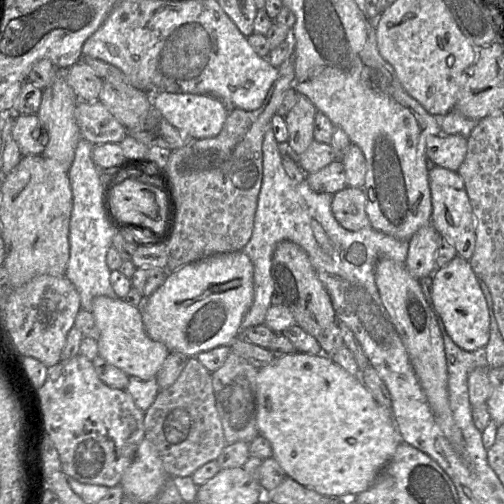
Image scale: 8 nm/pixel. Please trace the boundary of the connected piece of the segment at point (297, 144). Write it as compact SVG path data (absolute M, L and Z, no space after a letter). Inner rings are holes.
M298 95L296 104L285 116L290 153L301 155L314 140L314 121L317 111L315 105L306 96Z

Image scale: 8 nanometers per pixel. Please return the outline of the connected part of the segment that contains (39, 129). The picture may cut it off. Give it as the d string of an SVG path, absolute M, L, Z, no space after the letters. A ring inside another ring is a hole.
M15 115L12 136L22 156L42 155L49 140L38 115Z

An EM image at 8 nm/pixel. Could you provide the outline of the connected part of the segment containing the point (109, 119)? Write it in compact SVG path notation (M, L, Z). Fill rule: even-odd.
M79 101L74 116L81 138L92 145L120 144L128 135L128 129L100 101Z

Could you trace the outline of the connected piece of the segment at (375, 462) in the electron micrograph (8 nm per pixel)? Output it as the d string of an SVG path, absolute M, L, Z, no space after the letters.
M294 352L276 358L271 364L259 368L256 376L257 391L257 427L259 435L264 436L271 444L273 455L282 467L287 477L301 485L330 498L351 499L367 490L377 479L380 471L392 458L398 444L401 442L392 416L392 411L379 405L359 377L349 374L346 370L332 361L326 354L311 355Z

